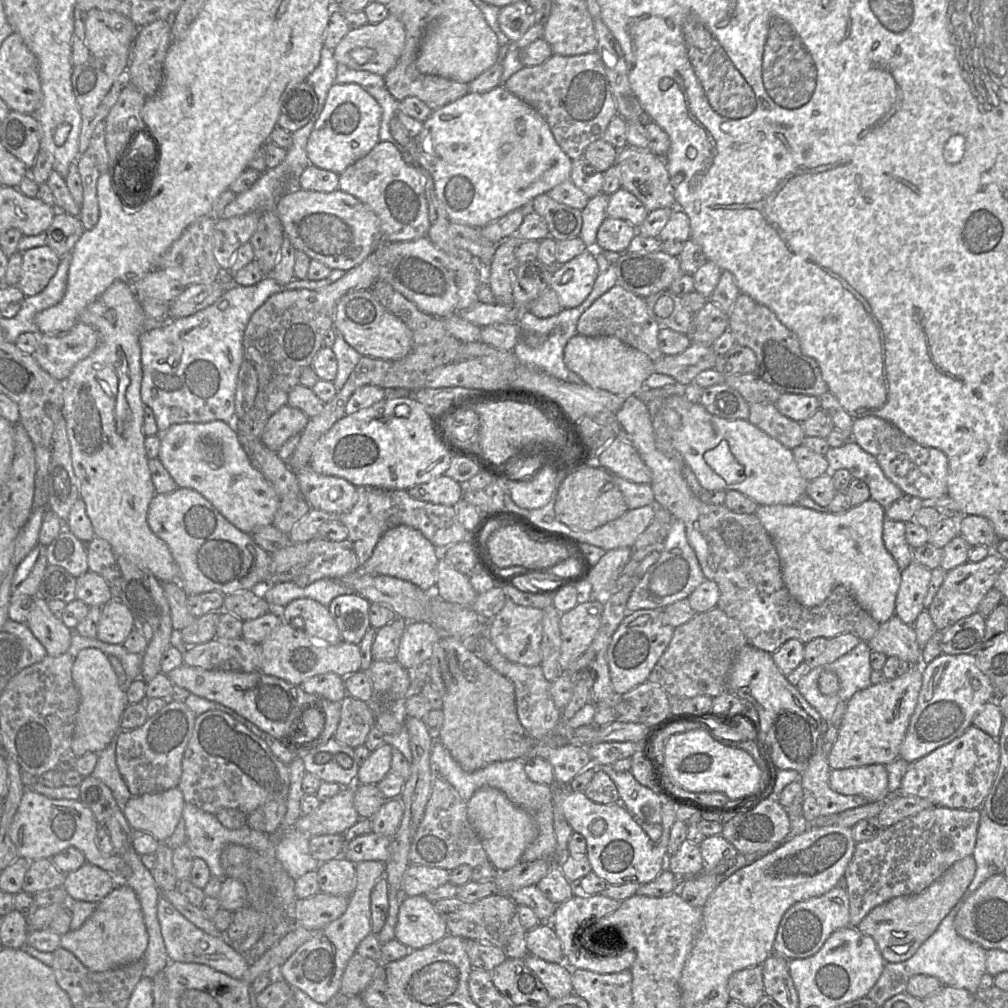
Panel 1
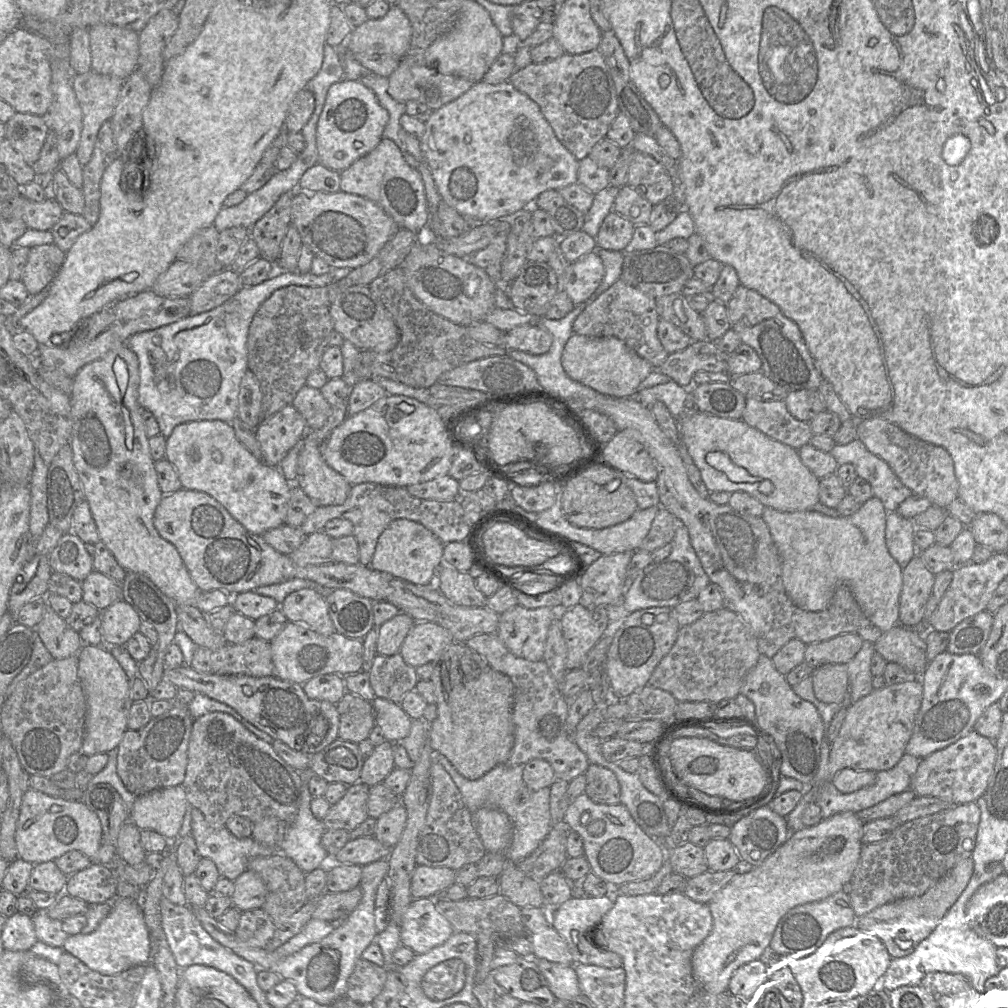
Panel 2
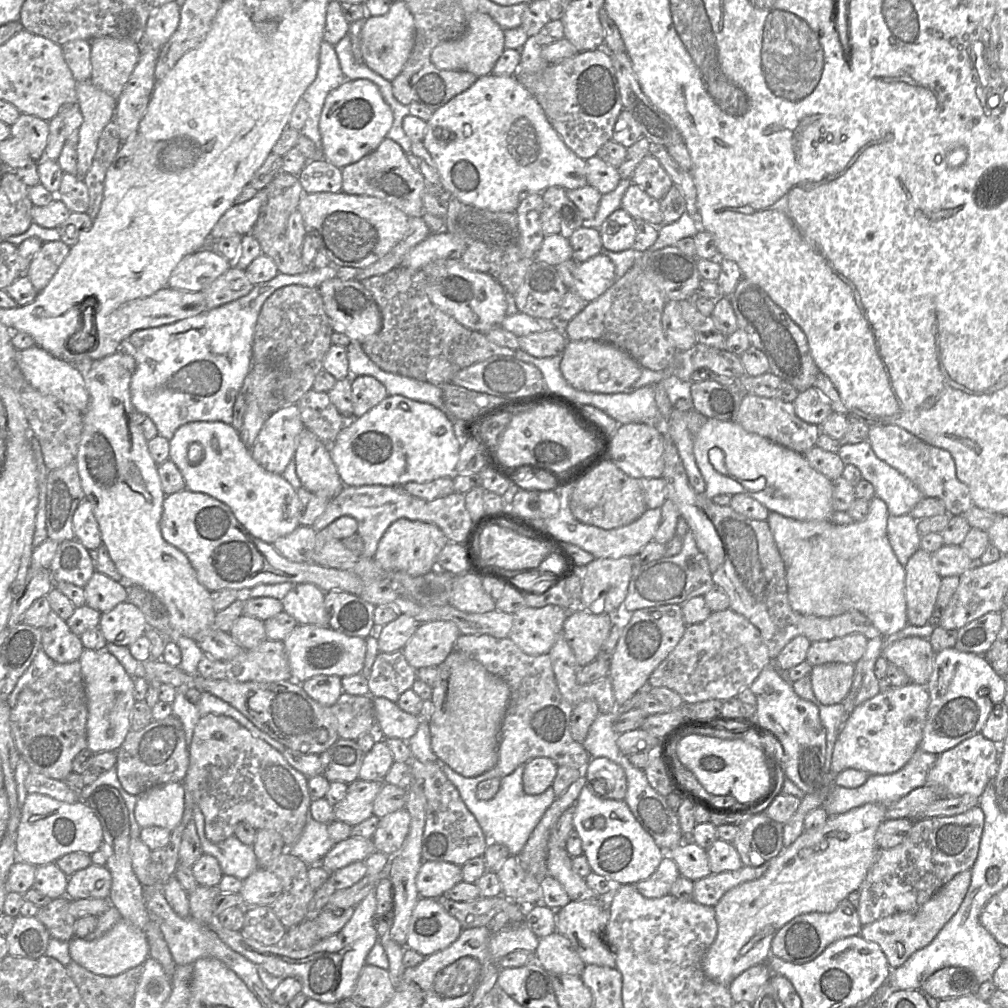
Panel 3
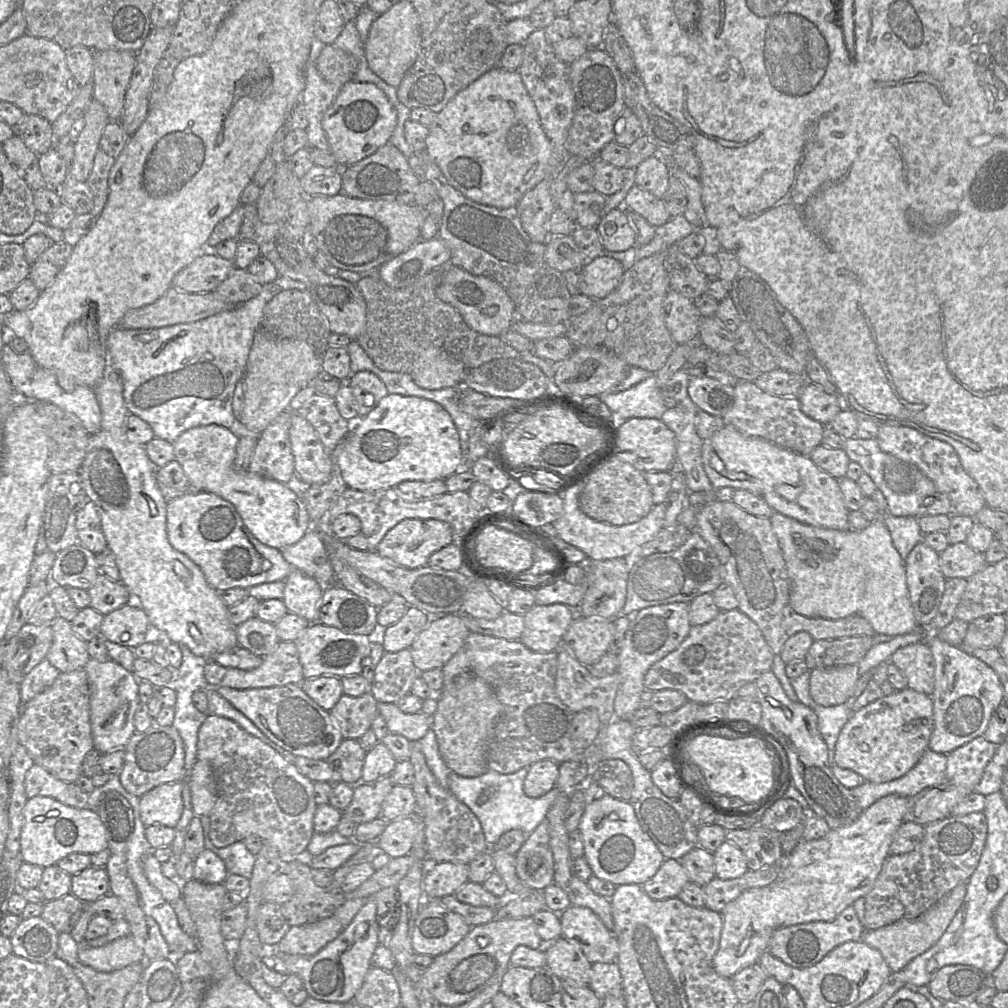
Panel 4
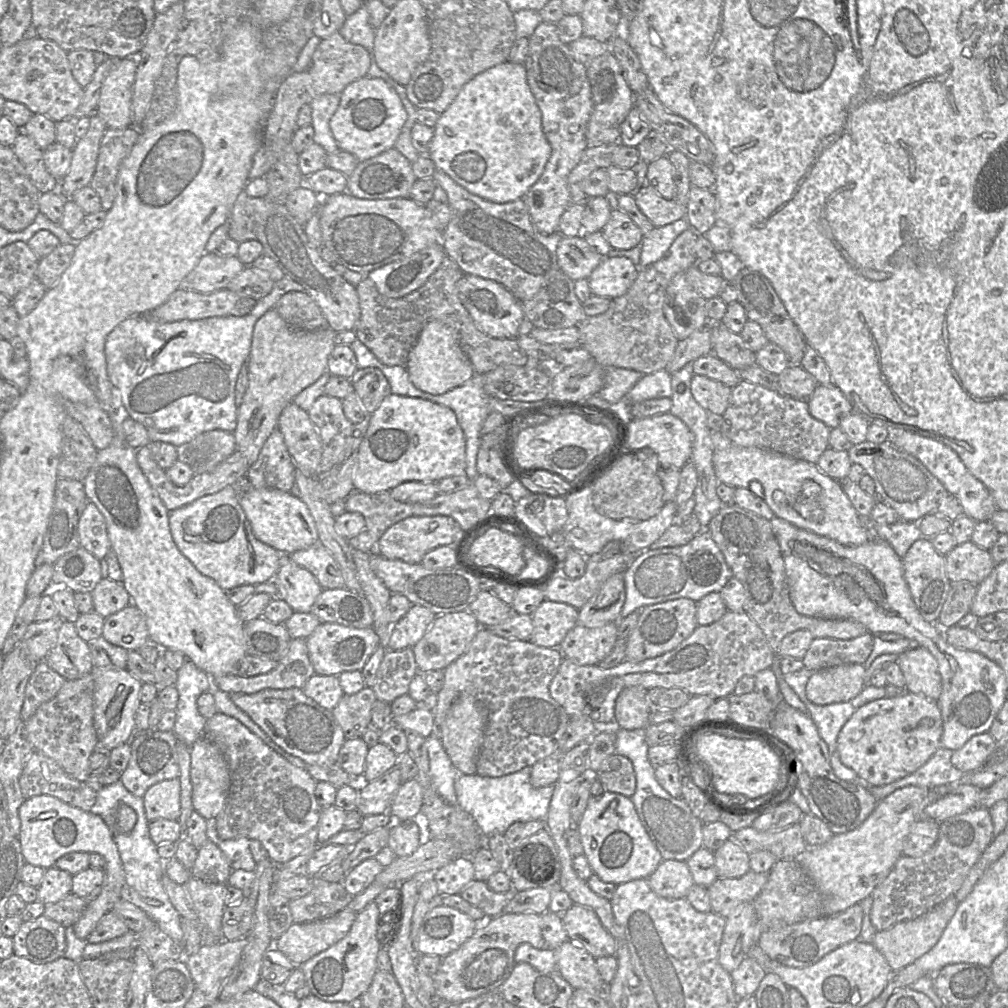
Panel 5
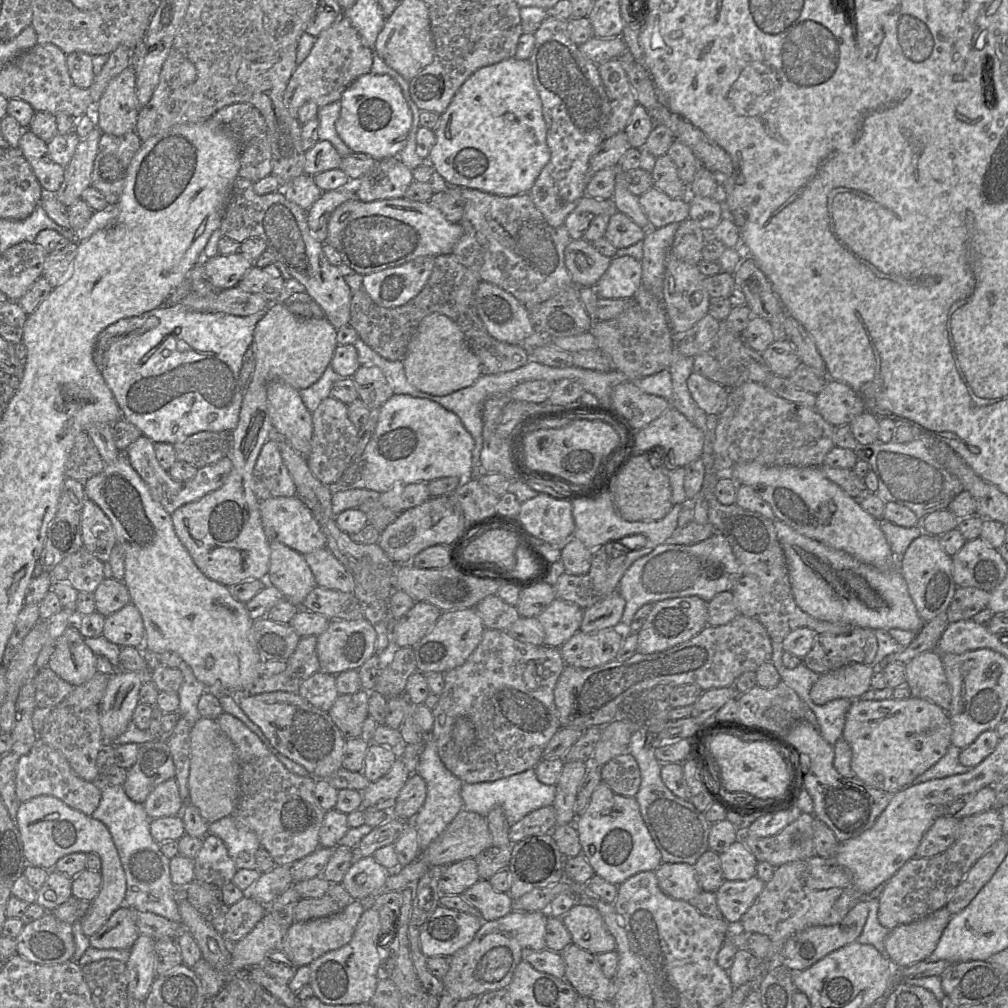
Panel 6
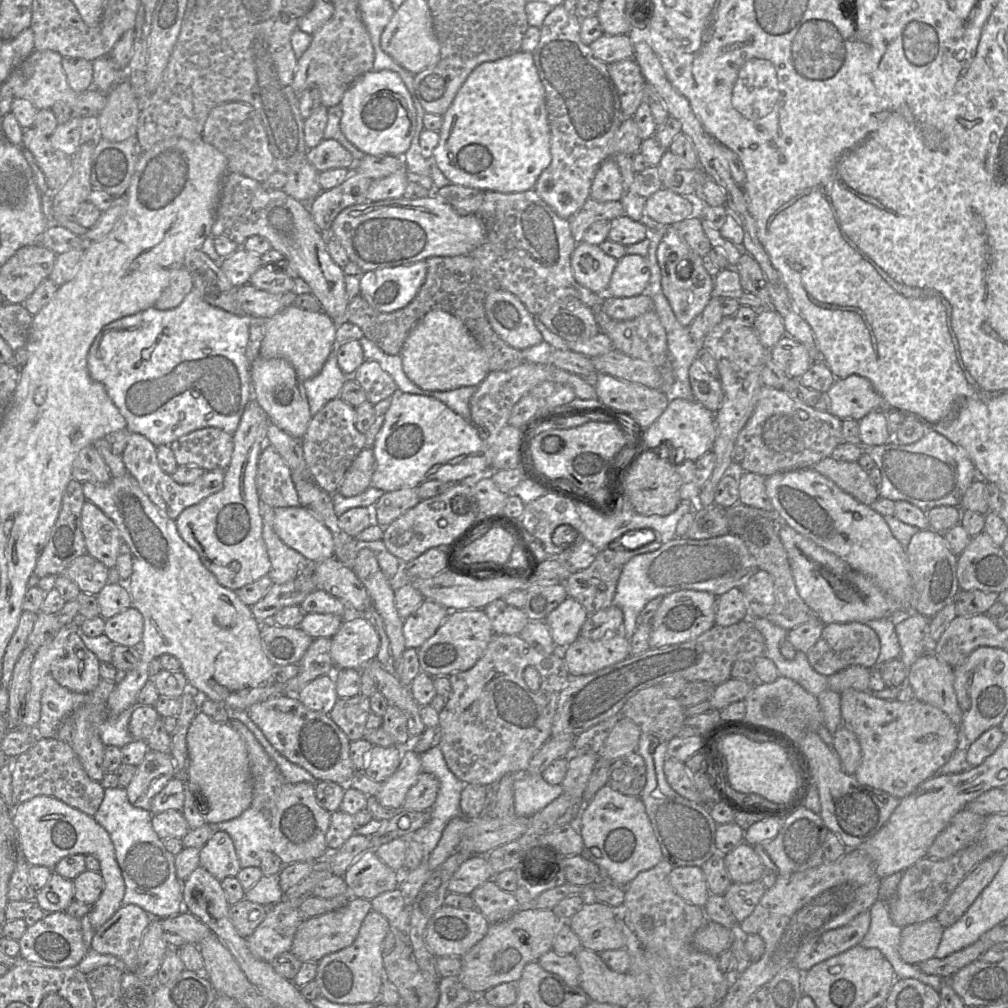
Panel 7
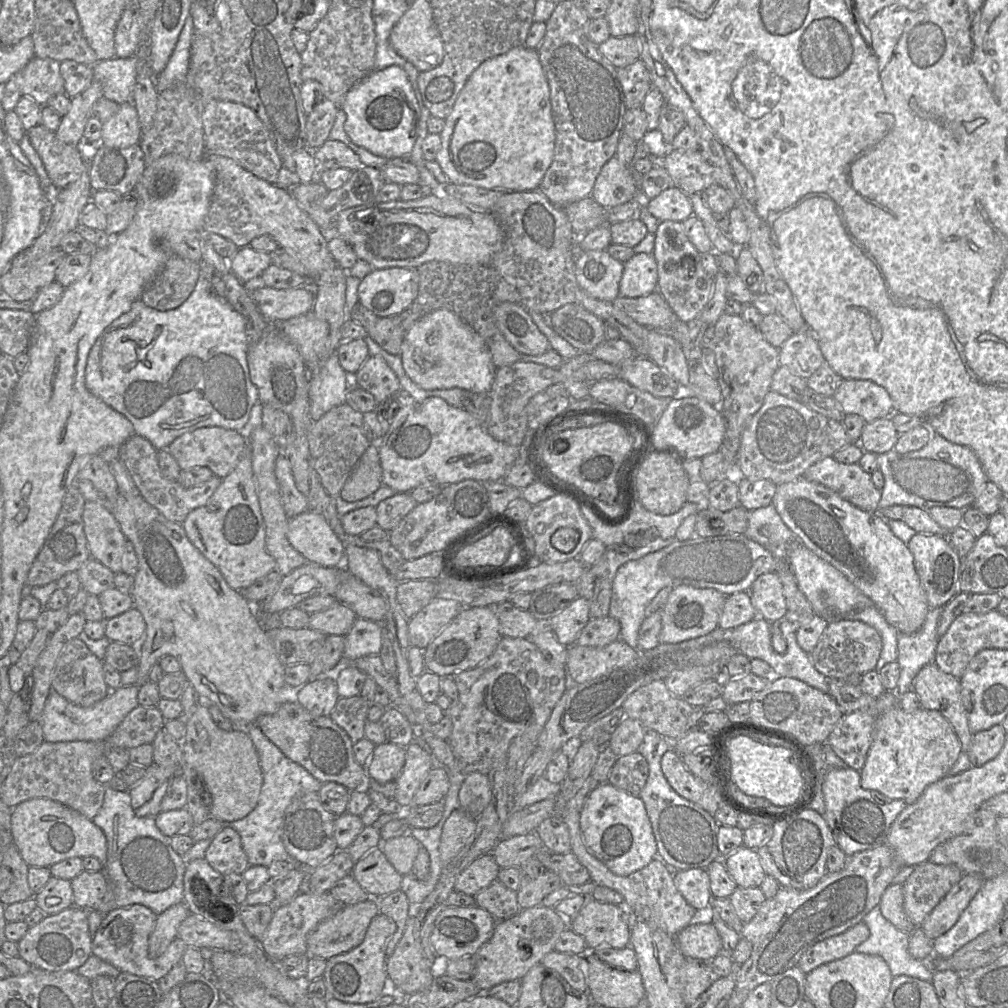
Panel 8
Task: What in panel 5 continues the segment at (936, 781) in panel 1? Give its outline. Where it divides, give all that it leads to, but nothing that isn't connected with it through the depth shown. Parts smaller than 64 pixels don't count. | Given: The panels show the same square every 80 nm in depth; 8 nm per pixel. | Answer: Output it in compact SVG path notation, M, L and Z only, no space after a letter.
M989 732L974 735L951 756L952 765L963 773L970 773L983 767L993 755L999 743Z

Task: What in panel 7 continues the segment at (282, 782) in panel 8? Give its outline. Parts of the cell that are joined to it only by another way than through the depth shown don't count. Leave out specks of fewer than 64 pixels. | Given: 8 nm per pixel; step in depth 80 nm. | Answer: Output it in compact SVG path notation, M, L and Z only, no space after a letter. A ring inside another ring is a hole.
M250 721L246 727L254 734L258 742L262 745L266 753L276 762L280 772L284 778L290 783L300 783L300 782L309 782L315 784L318 782L317 779L309 773L307 770L301 766L292 763L281 753L279 753L267 740L263 732L259 727L253 722ZM253 807L237 818L212 826L231 837L241 868L260 867L262 857L272 851L270 824L266 817Z

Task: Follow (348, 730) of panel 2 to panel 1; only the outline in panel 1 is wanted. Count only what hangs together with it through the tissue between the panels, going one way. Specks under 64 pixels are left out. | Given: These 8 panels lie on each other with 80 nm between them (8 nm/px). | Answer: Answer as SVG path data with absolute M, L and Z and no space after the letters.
M346 695L341 701L340 722L334 739L353 749L363 745L375 719L368 703Z

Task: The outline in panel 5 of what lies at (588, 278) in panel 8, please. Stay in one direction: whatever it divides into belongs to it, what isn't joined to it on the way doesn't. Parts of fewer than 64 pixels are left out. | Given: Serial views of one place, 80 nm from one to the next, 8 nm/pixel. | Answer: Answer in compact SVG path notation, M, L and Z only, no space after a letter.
M564 236L557 247L559 268L573 281L587 279L603 258L580 236Z

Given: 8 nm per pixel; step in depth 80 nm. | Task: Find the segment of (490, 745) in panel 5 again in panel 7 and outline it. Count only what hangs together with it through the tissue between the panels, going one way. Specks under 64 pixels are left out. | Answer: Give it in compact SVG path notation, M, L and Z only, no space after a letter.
M494 634L479 660L470 669L449 675L451 693L446 699L444 708L439 711L439 724L441 729L441 740L438 745L449 770L464 784L479 784L489 786L499 781L505 774L520 775L525 773L532 756L551 737L553 717L556 711L557 702L562 689L569 679L569 672L566 668L561 653L541 654L519 635Z

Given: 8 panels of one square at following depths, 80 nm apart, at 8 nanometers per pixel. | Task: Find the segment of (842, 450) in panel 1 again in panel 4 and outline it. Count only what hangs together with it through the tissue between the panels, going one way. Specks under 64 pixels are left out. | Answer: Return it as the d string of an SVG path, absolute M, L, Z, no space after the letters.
M875 439L845 440L844 451L851 462L857 462L882 492L887 501L887 512L893 516L920 516L924 507L932 502L938 494L933 482L916 466L906 463L899 458L882 451Z

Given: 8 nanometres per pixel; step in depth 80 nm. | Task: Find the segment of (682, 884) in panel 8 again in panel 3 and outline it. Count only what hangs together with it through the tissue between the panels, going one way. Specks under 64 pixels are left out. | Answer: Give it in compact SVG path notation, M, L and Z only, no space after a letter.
M665 855L657 870L648 879L638 882L635 887L646 898L661 898L670 893L673 883L680 876L674 860Z

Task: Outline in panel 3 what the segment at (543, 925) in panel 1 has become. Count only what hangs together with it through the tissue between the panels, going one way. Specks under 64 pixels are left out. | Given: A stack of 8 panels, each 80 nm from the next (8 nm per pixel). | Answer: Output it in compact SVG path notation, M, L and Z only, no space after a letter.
M557 931L539 939L535 961L556 974L581 976L586 967L571 941Z

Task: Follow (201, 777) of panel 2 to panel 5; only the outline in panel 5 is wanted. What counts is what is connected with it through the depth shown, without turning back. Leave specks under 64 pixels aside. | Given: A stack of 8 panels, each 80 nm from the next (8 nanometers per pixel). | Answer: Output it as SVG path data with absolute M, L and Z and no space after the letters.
M217 712L206 720L203 736L219 747L230 772L229 794L215 818L221 839L258 840L277 865L320 845L318 829L322 807L314 795L317 781L305 769L291 764L239 720L223 713Z

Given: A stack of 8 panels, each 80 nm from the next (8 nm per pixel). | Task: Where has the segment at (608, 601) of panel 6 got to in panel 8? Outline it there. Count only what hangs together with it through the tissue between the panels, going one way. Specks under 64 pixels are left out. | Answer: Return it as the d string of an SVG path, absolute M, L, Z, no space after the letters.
M607 615L602 618L590 618L581 630L575 644L589 647L603 647L620 636L620 623Z

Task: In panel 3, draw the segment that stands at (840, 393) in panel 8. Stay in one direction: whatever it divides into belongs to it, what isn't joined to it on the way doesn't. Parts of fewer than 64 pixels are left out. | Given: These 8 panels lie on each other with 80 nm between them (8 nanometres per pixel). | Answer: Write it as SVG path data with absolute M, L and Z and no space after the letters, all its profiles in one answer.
M814 386L799 392L792 403L796 415L810 424L822 424L833 412L821 390Z

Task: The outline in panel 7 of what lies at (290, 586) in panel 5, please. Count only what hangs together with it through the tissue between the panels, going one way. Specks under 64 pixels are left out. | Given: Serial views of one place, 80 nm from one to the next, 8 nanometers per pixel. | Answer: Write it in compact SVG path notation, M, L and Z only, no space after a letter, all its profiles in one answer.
M262 505L262 536L266 545L271 569L267 574L274 584L294 580L303 572L312 571L312 563L296 550L287 546L273 529L274 508Z

